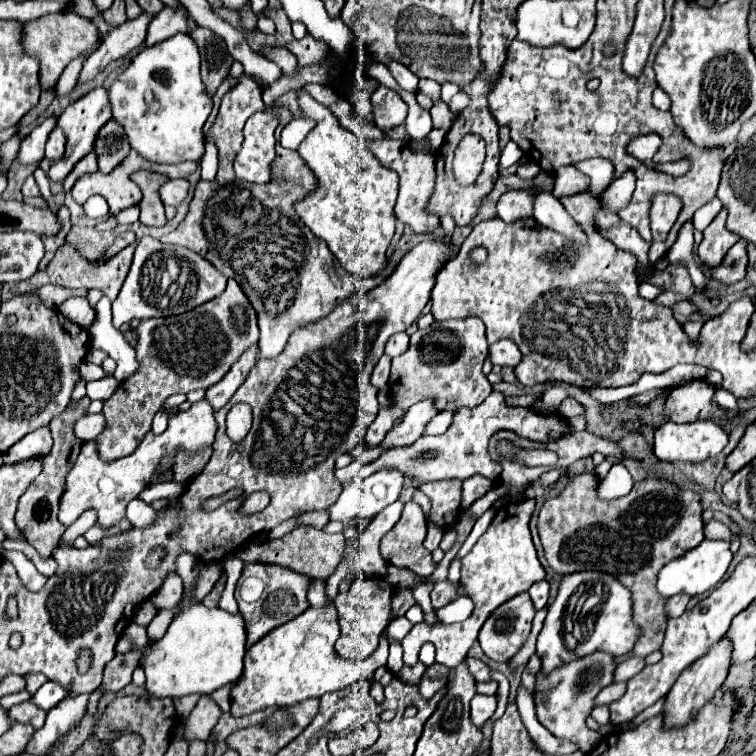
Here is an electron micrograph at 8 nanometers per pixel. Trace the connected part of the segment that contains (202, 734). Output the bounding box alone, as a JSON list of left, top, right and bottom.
[184,696,222,740]

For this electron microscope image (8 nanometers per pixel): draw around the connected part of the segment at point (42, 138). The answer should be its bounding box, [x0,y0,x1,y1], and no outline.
[18,116,58,164]

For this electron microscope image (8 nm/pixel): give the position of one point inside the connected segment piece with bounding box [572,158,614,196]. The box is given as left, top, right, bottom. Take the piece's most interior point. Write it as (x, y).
(600, 171)

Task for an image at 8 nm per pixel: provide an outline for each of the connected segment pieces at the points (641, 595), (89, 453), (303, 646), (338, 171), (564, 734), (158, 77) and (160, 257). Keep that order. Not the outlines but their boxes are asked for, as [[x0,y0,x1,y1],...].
[[538,472,704,662],[58,400,216,528],[230,556,388,718],[296,90,398,278],[534,652,616,754],[108,34,212,164],[112,236,226,328]]

